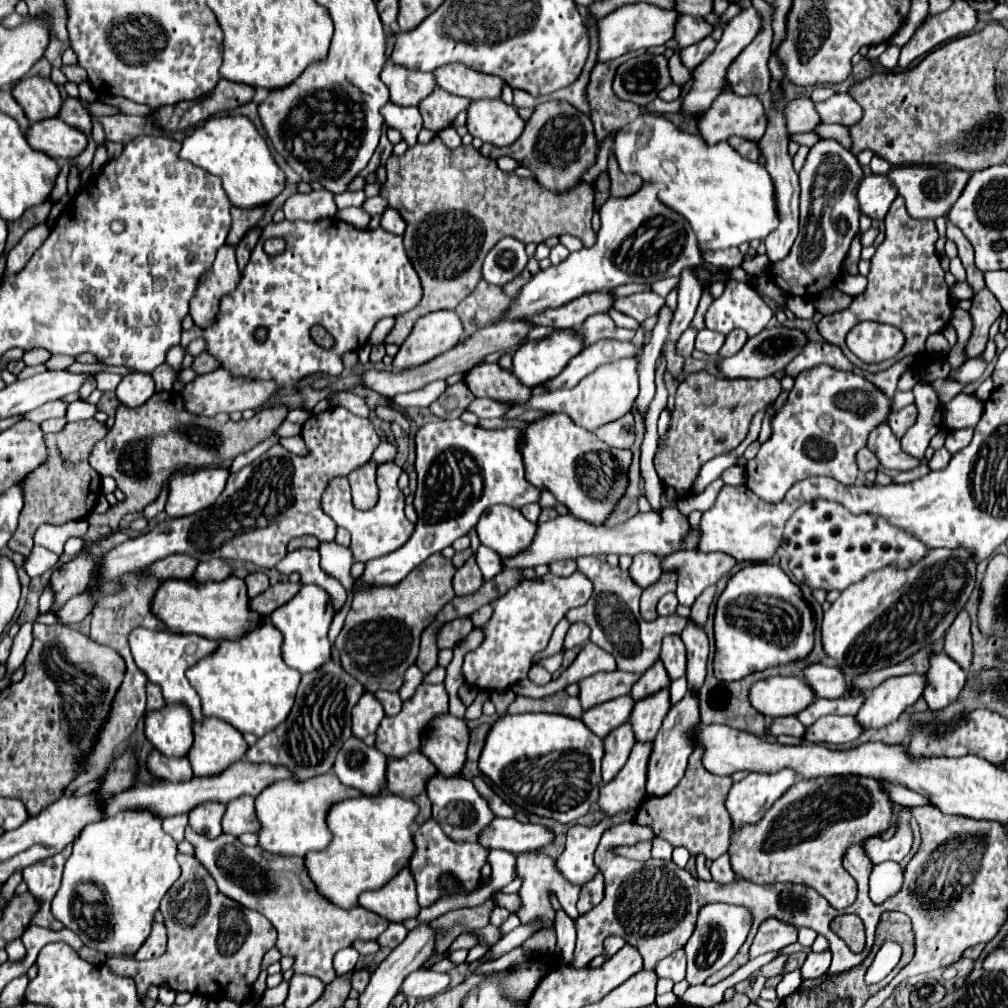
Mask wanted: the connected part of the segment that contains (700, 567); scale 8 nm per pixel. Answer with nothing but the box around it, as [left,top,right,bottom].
[662,550,738,606]

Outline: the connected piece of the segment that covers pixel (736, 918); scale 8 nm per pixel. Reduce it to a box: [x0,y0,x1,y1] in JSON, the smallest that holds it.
[684,904,752,984]

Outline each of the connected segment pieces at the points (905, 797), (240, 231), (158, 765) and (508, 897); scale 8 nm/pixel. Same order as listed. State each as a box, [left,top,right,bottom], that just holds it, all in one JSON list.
[[882,782,928,806],[226,206,268,246],[148,750,194,782],[496,892,520,912]]

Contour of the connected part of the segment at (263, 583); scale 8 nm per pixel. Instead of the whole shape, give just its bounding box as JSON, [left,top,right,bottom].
[246,572,270,598]

